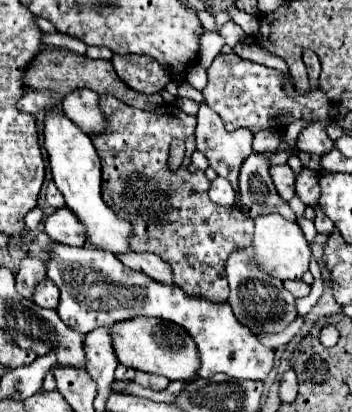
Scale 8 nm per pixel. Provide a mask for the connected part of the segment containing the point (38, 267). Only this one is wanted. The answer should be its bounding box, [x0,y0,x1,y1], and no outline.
[16,257,46,301]

